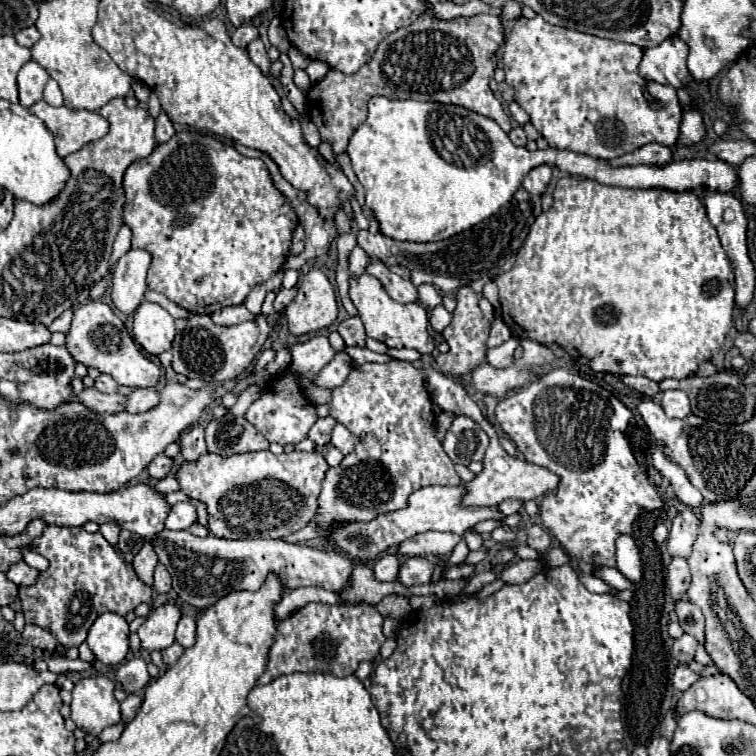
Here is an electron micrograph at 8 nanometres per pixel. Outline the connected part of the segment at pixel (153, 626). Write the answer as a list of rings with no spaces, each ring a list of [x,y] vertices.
[[[165,604],[153,610],[147,620],[139,626],[137,634],[141,638],[141,648],[147,652],[165,650],[175,642],[175,628],[181,612],[173,604]]]

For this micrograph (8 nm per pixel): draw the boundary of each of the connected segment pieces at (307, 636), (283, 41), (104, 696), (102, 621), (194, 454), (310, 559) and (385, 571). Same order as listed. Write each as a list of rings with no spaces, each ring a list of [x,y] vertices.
[[[311,602],[293,612],[289,618],[277,622],[275,640],[267,656],[267,668],[261,674],[259,684],[269,684],[287,672],[325,672],[333,676],[349,676],[357,670],[359,662],[373,662],[379,656],[379,648],[385,642],[381,624],[383,616],[371,604],[331,606]]]
[[[273,18],[271,24],[269,24],[269,40],[271,40],[271,44],[273,44],[281,54],[283,54],[283,52],[289,52],[289,48],[291,48],[291,44],[289,44],[289,40],[287,40],[287,36],[285,36],[285,30],[281,28],[279,18]]]
[[[85,676],[73,688],[71,720],[87,734],[97,736],[103,728],[121,720],[119,702],[113,696],[113,680],[107,676]]]
[[[101,614],[89,628],[85,642],[99,662],[115,666],[129,652],[129,626],[119,614]]]
[[[201,424],[191,426],[189,430],[185,430],[179,438],[181,444],[181,454],[189,460],[189,462],[197,462],[199,456],[207,454],[207,446],[205,446],[205,428]]]
[[[163,530],[155,538],[155,552],[173,578],[173,590],[179,598],[199,610],[209,608],[219,598],[235,590],[259,590],[267,574],[275,574],[285,588],[319,586],[339,592],[347,584],[353,562],[335,550],[315,550],[283,540],[227,540],[213,534],[205,538],[193,536],[189,530]]]
[[[385,554],[373,564],[373,576],[379,582],[393,582],[397,578],[397,572],[399,572],[399,562],[397,556],[393,554]]]

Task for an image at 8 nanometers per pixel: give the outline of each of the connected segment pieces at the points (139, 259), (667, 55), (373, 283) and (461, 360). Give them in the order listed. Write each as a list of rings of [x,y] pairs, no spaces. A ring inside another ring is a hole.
[[[131,248],[115,266],[111,300],[113,306],[123,314],[133,314],[143,302],[147,290],[145,276],[151,264],[151,254],[145,250]]]
[[[671,36],[659,46],[647,48],[639,70],[645,80],[659,84],[671,84],[673,88],[687,88],[695,84],[695,78],[687,70],[687,44],[679,36]]]
[[[361,274],[361,276],[351,276],[349,278],[349,298],[355,304],[367,336],[385,342],[389,348],[415,348],[417,352],[431,354],[437,346],[437,340],[431,332],[427,310],[419,302],[409,302],[409,304],[399,304],[391,300],[383,288],[383,284],[371,276],[371,274]]]
[[[463,286],[457,292],[457,308],[453,310],[453,320],[449,324],[449,328],[443,332],[443,338],[449,344],[449,352],[439,354],[435,358],[437,368],[445,374],[445,376],[463,376],[471,370],[475,370],[479,364],[485,362],[485,352],[487,352],[487,338],[489,338],[489,330],[491,330],[491,322],[483,316],[481,308],[479,308],[479,298],[473,292],[473,288]]]

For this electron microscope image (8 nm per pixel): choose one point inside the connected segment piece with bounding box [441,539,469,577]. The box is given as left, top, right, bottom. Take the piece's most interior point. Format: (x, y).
(460, 552)

